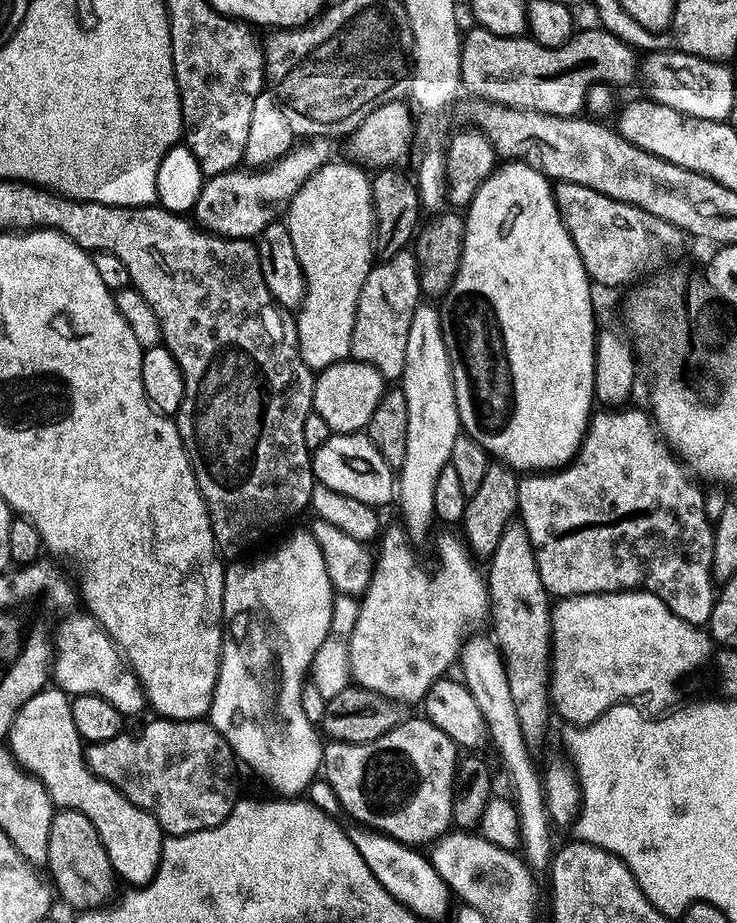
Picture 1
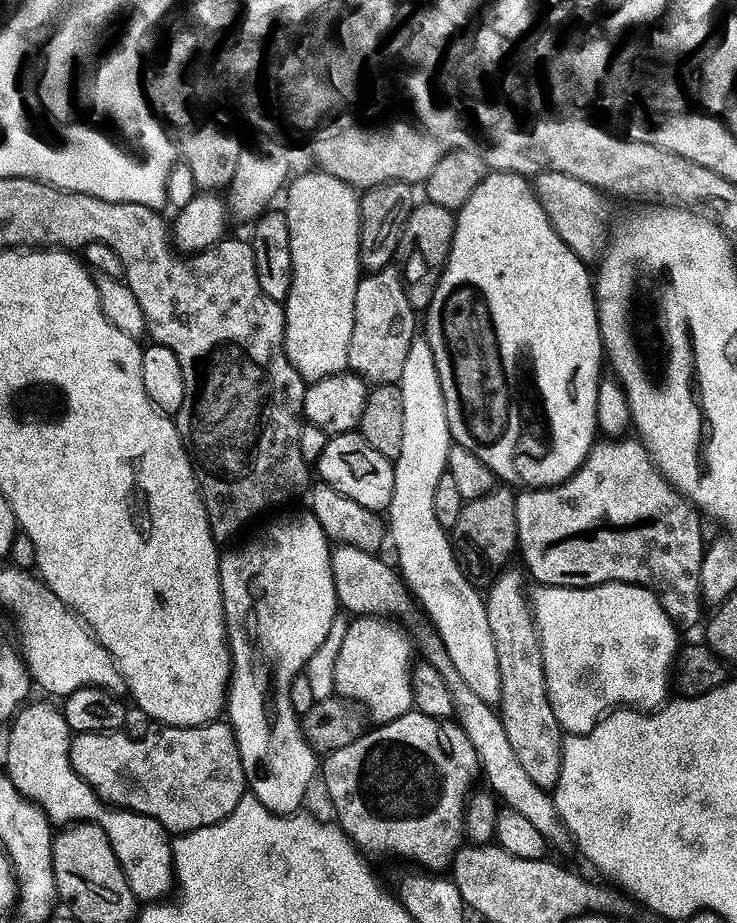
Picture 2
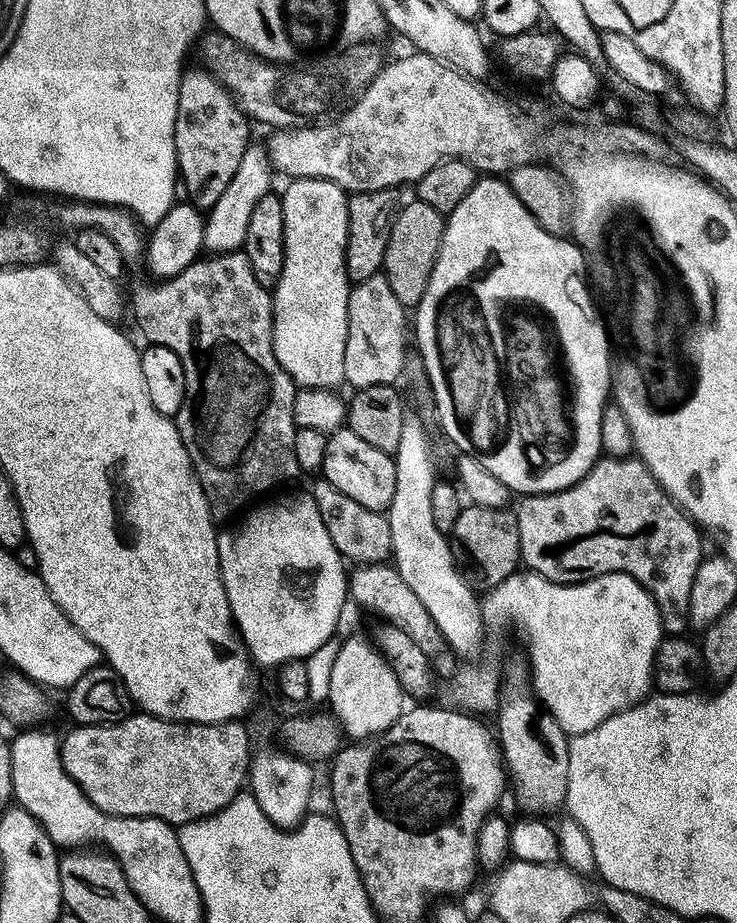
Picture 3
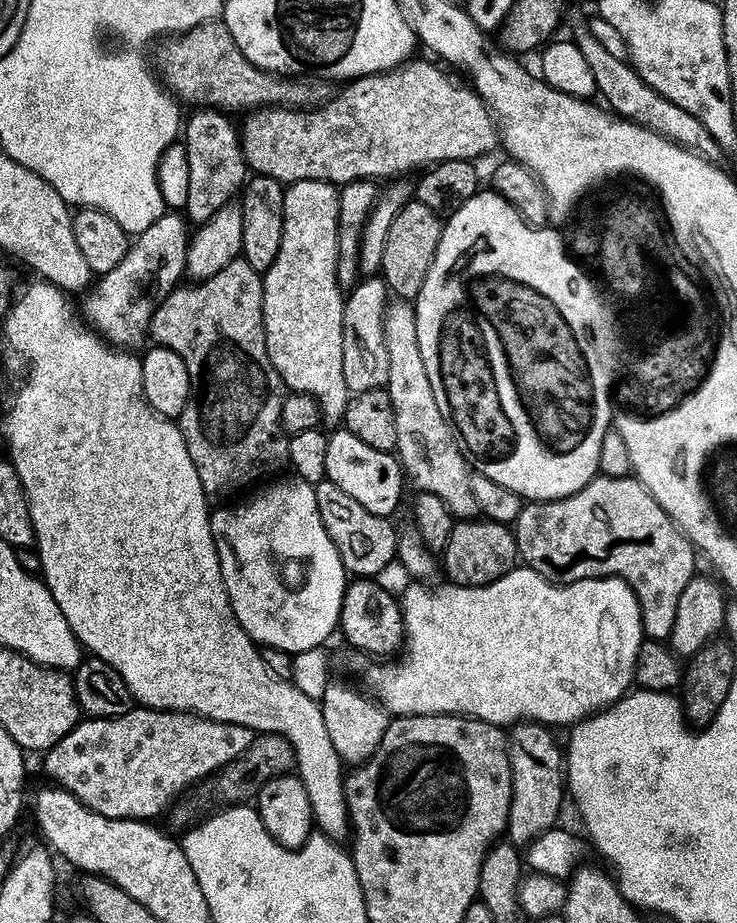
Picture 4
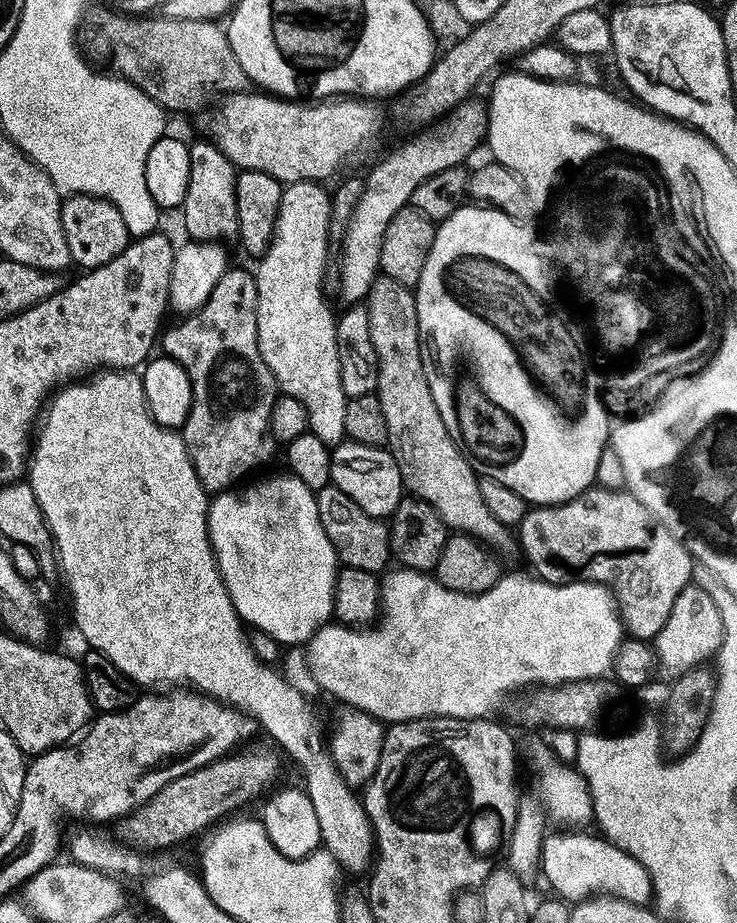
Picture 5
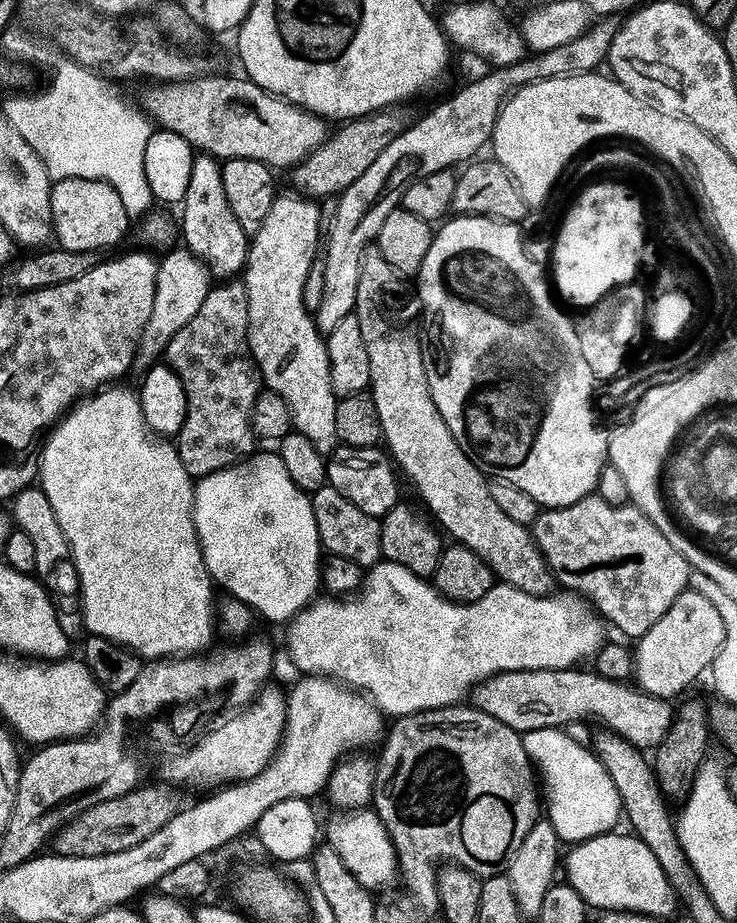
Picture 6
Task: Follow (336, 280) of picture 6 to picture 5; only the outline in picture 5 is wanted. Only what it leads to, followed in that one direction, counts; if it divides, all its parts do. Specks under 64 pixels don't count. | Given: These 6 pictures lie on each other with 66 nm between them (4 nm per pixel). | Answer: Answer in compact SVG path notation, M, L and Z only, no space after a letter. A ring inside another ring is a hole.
M467 98L461 101L456 108L453 108L439 122L433 123L426 133L422 132L418 136L408 140L405 144L400 144L389 156L384 156L372 168L369 176L363 177L364 189L350 214L350 222L346 226L346 234L340 248L340 296L348 306L356 306L367 297L368 291L372 289L372 283L378 279L380 269L380 255L382 254L383 235L386 234L387 227L391 219L399 211L409 207L414 190L426 182L426 178L434 178L441 170L461 167L465 163L464 159L475 150L476 147L485 143L488 134L488 109L485 101L477 98Z

